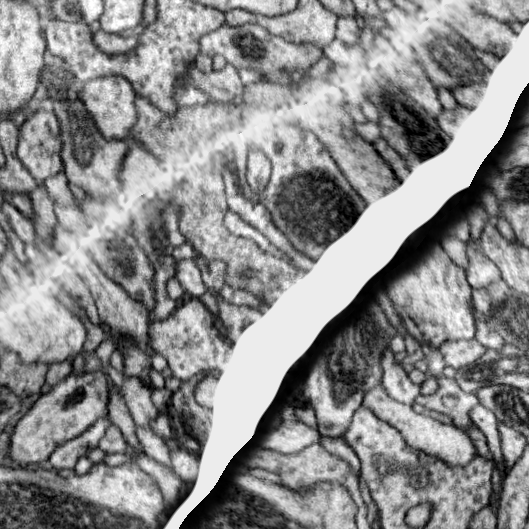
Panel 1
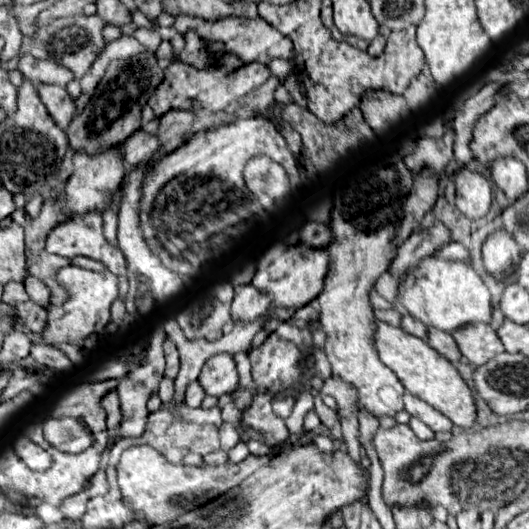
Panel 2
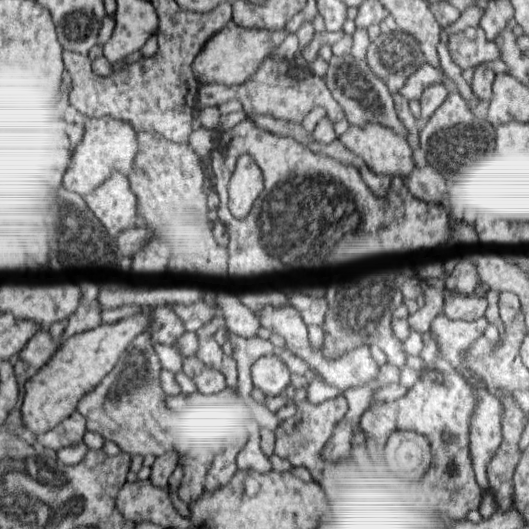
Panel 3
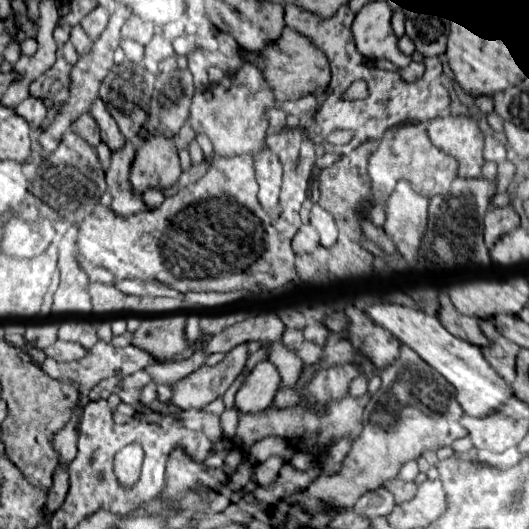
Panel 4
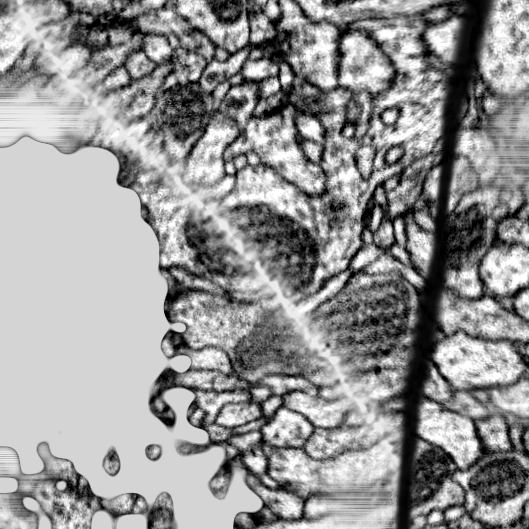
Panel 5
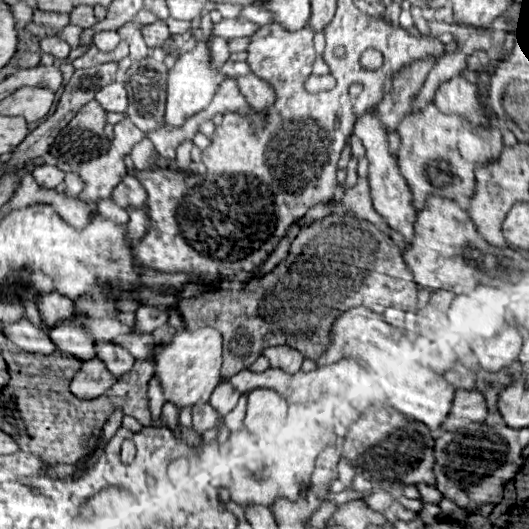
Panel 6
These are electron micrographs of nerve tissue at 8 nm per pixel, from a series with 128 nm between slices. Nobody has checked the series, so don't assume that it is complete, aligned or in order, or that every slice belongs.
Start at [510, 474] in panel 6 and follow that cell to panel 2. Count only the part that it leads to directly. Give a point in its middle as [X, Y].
[416, 408]

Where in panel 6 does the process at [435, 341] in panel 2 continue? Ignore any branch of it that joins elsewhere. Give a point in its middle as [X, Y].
[468, 408]

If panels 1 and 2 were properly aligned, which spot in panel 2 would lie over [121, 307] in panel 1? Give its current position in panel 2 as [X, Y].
[366, 260]

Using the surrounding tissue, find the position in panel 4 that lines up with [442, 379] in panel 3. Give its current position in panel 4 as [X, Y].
[90, 409]

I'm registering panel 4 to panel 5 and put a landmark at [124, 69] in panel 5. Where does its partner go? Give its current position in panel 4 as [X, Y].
[73, 61]

